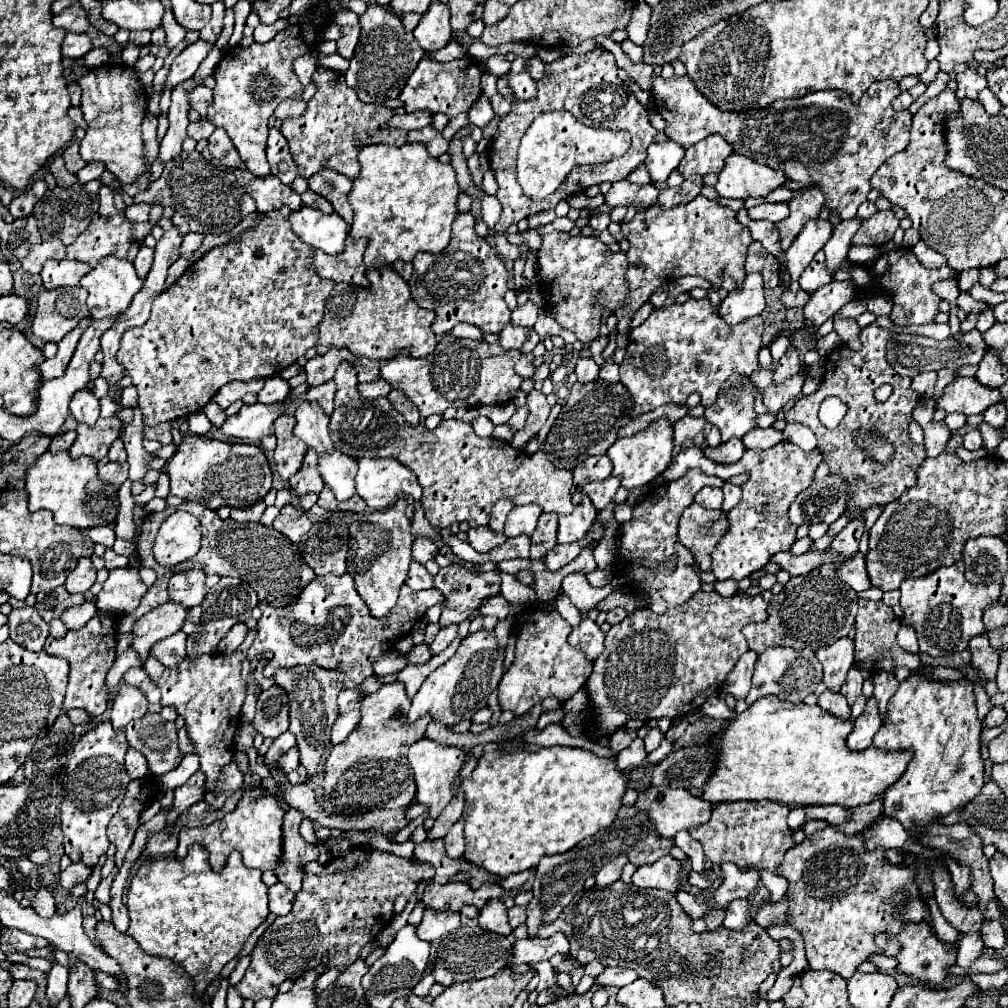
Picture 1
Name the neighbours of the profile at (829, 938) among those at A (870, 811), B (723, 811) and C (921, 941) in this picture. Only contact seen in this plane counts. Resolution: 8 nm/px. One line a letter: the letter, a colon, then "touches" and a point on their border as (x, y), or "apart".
A: touches (845, 834)
B: touches (783, 857)
C: touches (910, 922)

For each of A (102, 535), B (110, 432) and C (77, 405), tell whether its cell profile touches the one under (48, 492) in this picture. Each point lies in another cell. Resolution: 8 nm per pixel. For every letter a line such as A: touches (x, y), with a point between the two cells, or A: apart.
A: touches (94, 526)
B: touches (81, 457)
C: apart

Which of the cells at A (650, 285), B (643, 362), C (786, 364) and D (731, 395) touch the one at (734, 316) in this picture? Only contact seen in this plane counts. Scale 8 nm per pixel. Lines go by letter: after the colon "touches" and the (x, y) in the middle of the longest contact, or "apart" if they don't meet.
A: touches (740, 286)
B: touches (738, 322)
C: apart
D: apart

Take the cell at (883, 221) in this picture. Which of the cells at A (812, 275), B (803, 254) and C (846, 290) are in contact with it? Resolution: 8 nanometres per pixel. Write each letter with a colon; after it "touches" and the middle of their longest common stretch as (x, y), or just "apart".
A: apart
B: apart
C: apart

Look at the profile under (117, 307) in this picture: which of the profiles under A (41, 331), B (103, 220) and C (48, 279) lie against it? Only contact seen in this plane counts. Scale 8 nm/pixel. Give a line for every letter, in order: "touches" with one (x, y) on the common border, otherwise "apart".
A: touches (86, 299)
B: touches (106, 256)
C: touches (83, 275)

